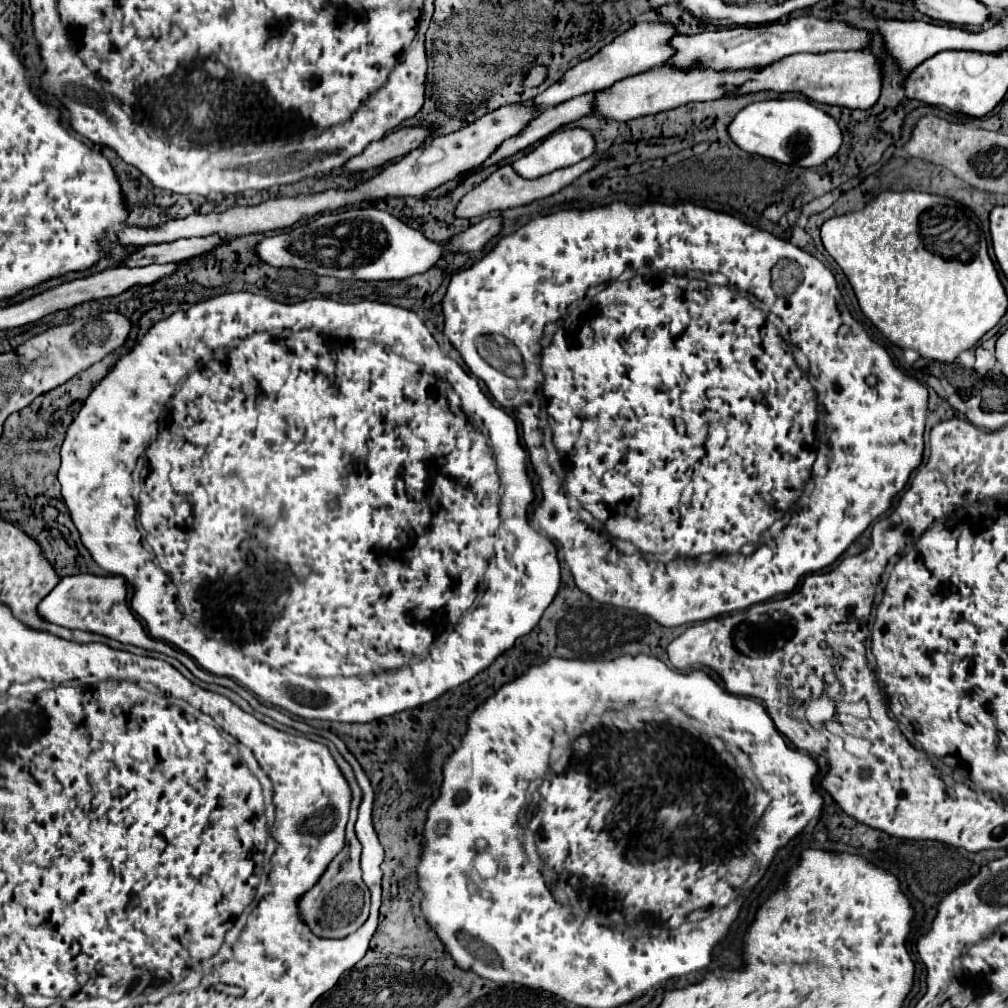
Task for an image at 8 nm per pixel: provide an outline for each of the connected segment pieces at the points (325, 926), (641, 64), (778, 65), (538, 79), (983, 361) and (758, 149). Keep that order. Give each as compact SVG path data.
M322 739L322 743L330 749L334 761L338 763L340 771L344 773L346 781L350 783L352 789L352 809L350 809L350 819L346 825L346 847L342 849L342 853L336 855L336 859L332 861L332 865L328 867L328 871L324 873L324 889L318 889L316 895L306 895L300 901L300 917L310 925L312 933L316 933L318 937L346 937L352 931L356 931L360 925L364 925L364 921L368 919L368 911L370 911L370 889L366 887L366 883L362 881L362 871L360 871L360 853L362 853L362 845L354 833L354 825L356 825L356 817L358 817L358 807L362 803L362 789L358 787L356 779L354 779L354 771L352 767L346 763L346 759L338 753L336 745L328 739Z
M638 23L632 29L628 29L626 33L618 35L612 43L608 43L594 57L580 61L578 65L568 69L560 81L550 85L544 93L536 95L530 103L538 103L538 109L544 111L548 107L556 107L558 103L564 103L566 99L584 95L586 91L602 91L604 87L610 87L624 77L644 73L656 65L662 65L672 57L672 49L668 47L668 39L672 35L676 35L676 29L666 23Z
M828 51L828 53L798 53L784 57L758 73L750 75L738 89L728 87L730 97L742 97L758 91L802 93L806 99L826 105L842 105L848 109L868 109L880 97L880 69L876 57L864 51Z
M534 65L530 67L530 71L524 75L524 89L532 89L532 87L540 87L540 83L544 83L548 77L548 67L546 65Z
M981 346L975 348L974 369L982 376L985 376L993 369L996 363L994 354Z
M798 97L760 101L752 103L750 107L744 107L732 119L728 135L742 151L750 155L760 155L778 163L800 167L822 165L826 159L836 155L842 145L842 133L836 121L822 109L818 109L814 103Z

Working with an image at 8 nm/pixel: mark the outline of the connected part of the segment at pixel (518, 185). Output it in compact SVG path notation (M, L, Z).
M596 155L572 165L572 167L566 167L566 169L558 169L550 175L544 175L544 177L538 177L538 179L522 179L514 173L514 169L510 165L502 165L498 167L488 179L484 179L480 185L476 185L470 193L466 193L460 203L456 205L456 211L454 215L460 217L460 219L472 219L472 217L482 217L490 211L504 211L504 209L512 209L512 207L518 207L518 205L526 205L526 203L532 203L536 199L544 199L544 197L550 197L554 193L558 193L562 187L570 185L576 177L580 177L582 173L586 173L588 169L592 169L596 163Z

